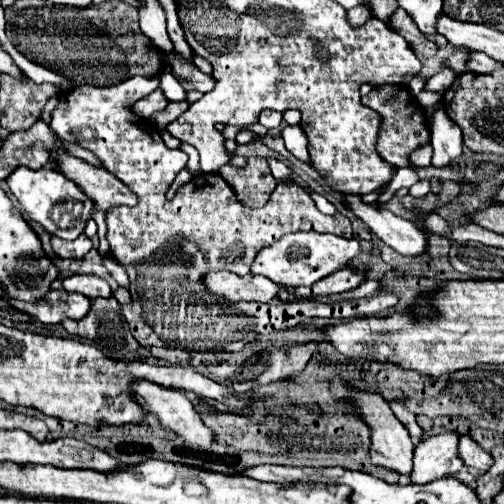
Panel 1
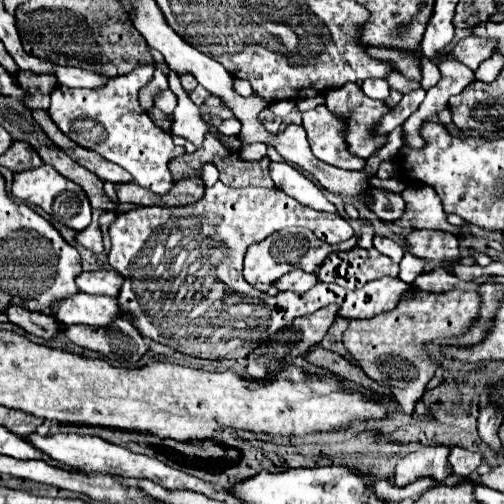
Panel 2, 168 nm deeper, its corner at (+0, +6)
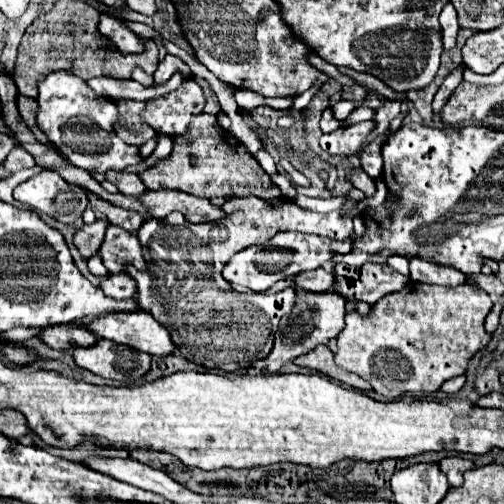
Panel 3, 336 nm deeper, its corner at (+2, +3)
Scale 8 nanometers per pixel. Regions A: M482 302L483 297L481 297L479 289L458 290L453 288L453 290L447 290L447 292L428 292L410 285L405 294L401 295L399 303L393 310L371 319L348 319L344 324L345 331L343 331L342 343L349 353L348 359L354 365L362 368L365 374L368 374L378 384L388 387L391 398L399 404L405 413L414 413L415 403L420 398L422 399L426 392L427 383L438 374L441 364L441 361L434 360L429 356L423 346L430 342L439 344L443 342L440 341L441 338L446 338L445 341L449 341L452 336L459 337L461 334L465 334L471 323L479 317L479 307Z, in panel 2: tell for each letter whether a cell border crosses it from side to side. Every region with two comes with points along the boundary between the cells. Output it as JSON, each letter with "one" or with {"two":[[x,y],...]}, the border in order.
{"A":"one"}

